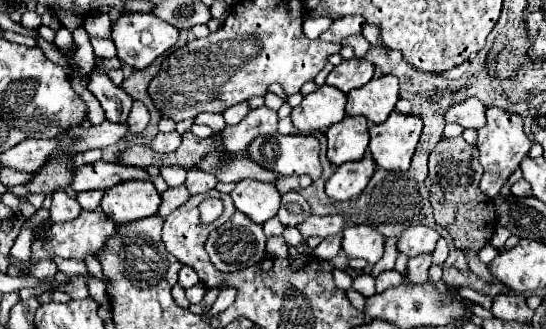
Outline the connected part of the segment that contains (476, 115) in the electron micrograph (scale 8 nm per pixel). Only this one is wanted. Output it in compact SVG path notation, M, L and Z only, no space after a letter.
M476 98L464 100L460 104L454 104L446 112L446 122L456 122L464 128L478 130L482 128L482 124L486 124L486 106Z

